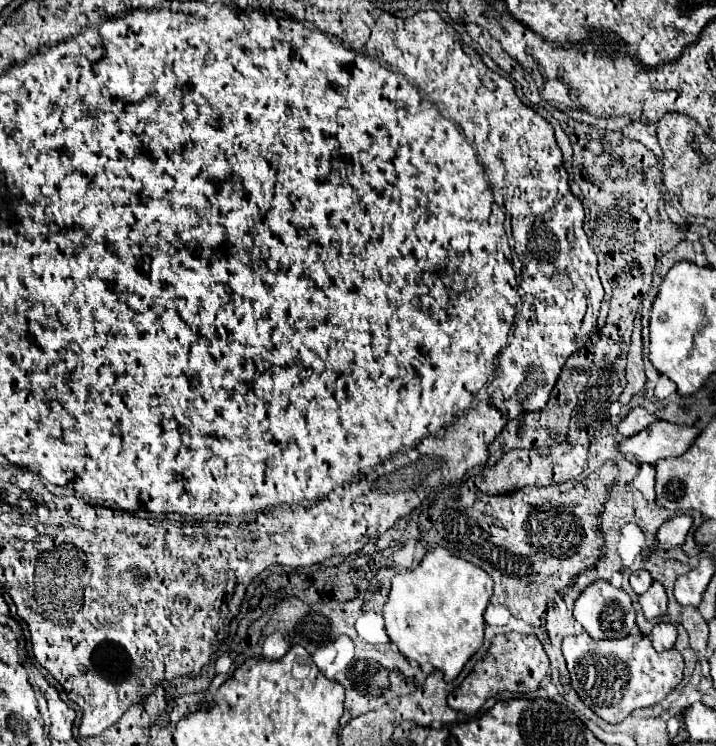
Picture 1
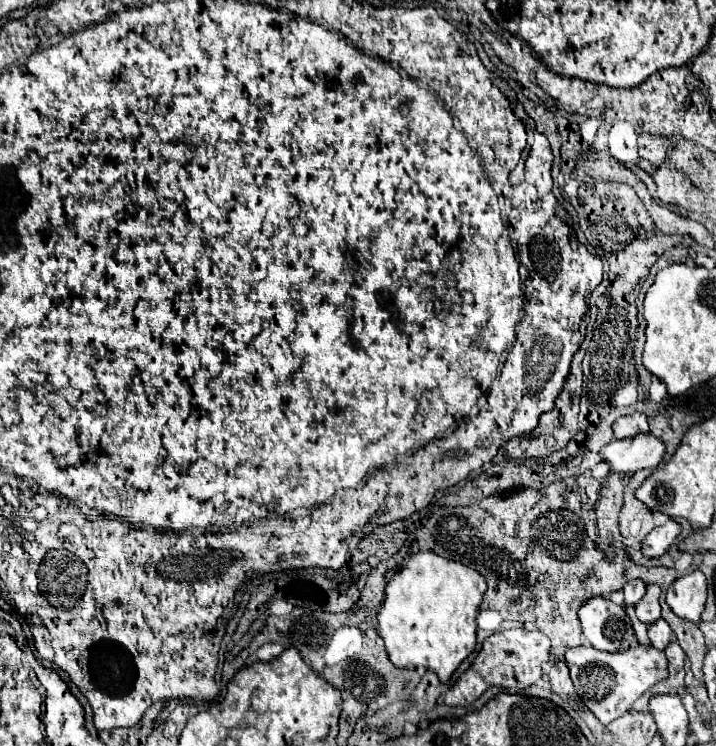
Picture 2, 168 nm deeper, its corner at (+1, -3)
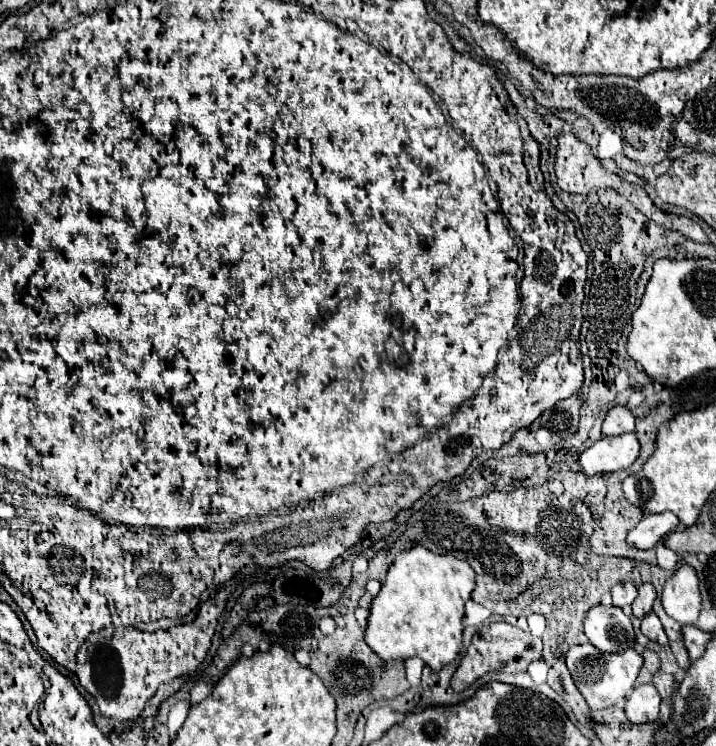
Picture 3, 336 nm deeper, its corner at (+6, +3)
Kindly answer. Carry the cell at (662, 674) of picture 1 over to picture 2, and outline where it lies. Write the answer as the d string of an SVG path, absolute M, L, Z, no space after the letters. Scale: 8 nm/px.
M640 643L618 653L602 653L588 645L570 647L566 649L566 665L570 669L570 677L574 681L580 701L604 725L624 715L640 695L644 695L646 691L650 691L654 685L668 677L668 659L664 651Z

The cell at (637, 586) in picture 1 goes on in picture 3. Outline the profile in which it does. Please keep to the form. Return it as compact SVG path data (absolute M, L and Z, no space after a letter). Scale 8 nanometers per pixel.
M617 583L611 589L611 597L613 597L615 607L631 605L635 601L635 597L637 597L637 587L633 583Z

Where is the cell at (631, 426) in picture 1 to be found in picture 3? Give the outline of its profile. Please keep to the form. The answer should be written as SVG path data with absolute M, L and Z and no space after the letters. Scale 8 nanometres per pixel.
M613 407L609 409L605 421L603 421L603 435L615 437L623 433L635 431L635 417L627 407Z

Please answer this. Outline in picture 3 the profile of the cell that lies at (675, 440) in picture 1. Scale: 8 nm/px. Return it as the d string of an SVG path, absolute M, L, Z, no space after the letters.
M635 433L619 437L601 437L593 447L579 455L577 463L585 475L607 475L619 469L629 469L639 455Z

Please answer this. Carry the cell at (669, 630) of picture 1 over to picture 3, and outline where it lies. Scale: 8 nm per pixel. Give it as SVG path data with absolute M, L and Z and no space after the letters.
M649 613L649 615L643 617L643 621L641 621L641 631L643 631L643 635L649 637L651 641L655 641L655 643L659 643L659 645L667 645L667 635L665 635L665 631L663 631L663 627L661 627L661 621L659 621L659 617L657 617L655 613Z

